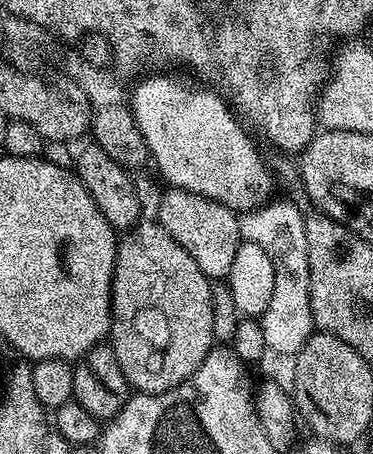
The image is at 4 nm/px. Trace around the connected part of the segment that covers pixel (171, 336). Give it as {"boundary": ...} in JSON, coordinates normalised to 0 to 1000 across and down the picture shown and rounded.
{"boundary":[[[383,482],[378,489],[346,504],[316,531],[316,557],[306,579],[306,610],[300,612],[300,639],[295,641],[295,727],[290,733],[290,756],[311,780],[311,797],[322,797],[322,815],[332,815],[332,833],[351,857],[370,868],[410,868],[416,863],[448,863],[483,841],[493,841],[517,819],[531,813],[536,797],[560,780],[563,769],[576,764],[574,729],[568,727],[568,619],[563,610],[547,606],[536,586],[515,577],[515,566],[450,507],[440,507],[410,482]]]}

